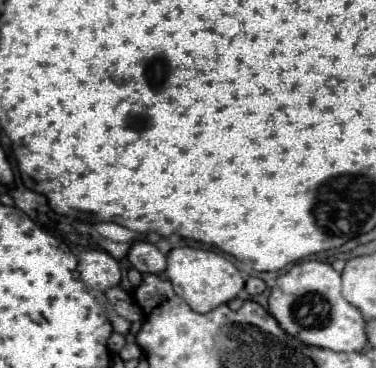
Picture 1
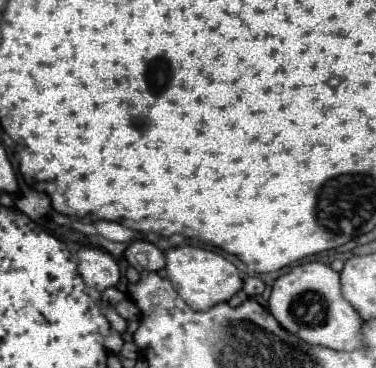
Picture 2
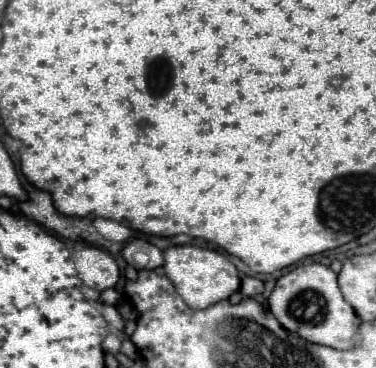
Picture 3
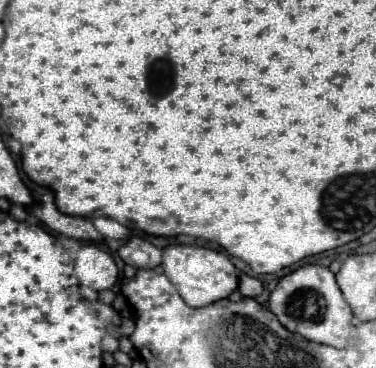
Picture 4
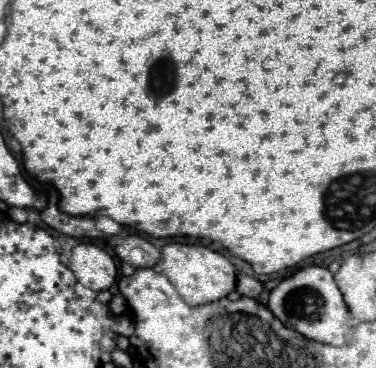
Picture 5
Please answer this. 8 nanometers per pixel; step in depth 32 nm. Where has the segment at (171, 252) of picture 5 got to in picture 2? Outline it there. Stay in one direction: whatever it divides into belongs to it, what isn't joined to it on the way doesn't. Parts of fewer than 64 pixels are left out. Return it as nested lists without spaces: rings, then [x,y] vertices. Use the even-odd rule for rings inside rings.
[[[194,246],[170,248],[166,252],[166,274],[168,274],[170,282],[174,284],[176,292],[196,312],[206,312],[220,302],[228,302],[234,294],[238,294],[242,290],[242,284],[244,284],[238,268],[230,260],[226,260],[218,252],[194,248]]]

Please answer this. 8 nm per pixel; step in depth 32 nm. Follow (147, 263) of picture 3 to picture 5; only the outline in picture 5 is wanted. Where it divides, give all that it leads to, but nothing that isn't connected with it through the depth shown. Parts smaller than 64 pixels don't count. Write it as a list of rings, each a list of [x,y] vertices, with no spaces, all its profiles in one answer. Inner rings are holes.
[[[136,234],[120,238],[116,254],[122,262],[128,262],[134,268],[154,268],[160,262],[160,250]]]

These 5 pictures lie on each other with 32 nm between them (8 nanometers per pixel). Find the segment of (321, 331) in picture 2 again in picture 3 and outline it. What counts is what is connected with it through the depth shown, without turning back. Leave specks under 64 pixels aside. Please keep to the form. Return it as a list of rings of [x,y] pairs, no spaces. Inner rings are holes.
[[[302,264],[290,270],[288,274],[280,276],[268,298],[268,306],[276,320],[288,332],[296,332],[310,344],[322,344],[336,350],[354,348],[360,320],[352,306],[340,294],[338,274],[324,264]]]

